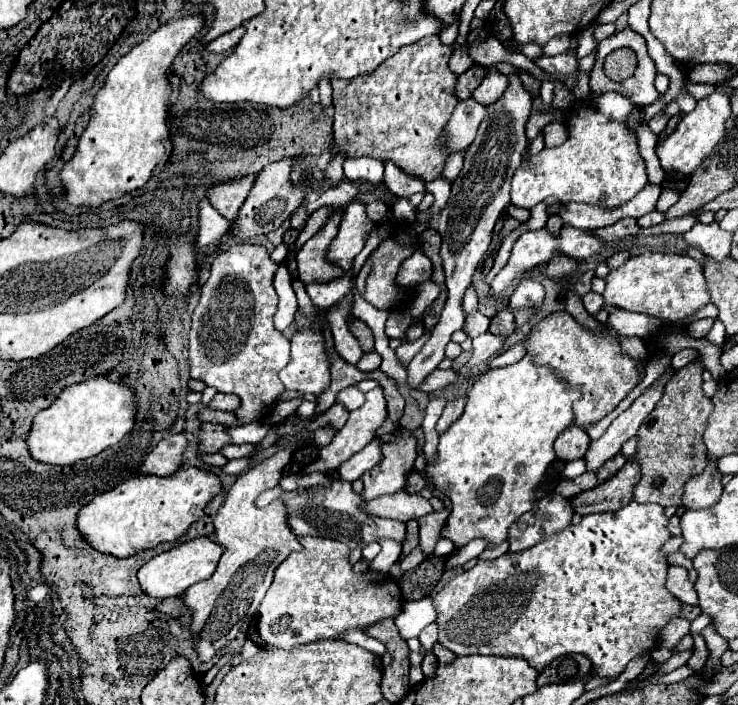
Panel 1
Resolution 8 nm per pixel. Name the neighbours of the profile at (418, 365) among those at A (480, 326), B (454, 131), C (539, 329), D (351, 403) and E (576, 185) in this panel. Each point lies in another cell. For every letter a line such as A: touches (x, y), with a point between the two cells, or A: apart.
A: touches (464, 322)
B: touches (479, 125)
C: apart
D: apart
E: touches (511, 181)

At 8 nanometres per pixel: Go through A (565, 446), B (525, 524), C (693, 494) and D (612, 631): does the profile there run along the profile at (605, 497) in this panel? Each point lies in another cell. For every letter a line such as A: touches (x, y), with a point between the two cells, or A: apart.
A: apart
B: touches (571, 506)
C: apart
D: touches (607, 512)

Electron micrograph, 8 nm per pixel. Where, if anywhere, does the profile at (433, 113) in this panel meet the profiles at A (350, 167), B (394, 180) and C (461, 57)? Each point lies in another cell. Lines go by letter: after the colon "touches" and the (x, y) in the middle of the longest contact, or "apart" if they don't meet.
A: touches (369, 156)
B: touches (405, 171)
C: touches (448, 64)

